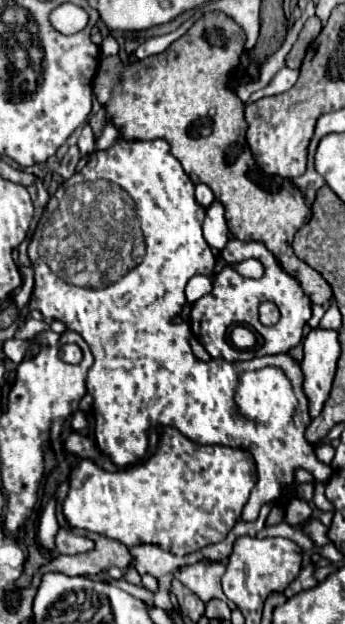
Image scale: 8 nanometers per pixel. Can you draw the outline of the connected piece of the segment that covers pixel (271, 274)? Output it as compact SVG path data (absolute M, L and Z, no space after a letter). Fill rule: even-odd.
M231 238L227 242L225 250L221 252L221 256L229 264L241 262L247 258L257 258L265 266L265 274L261 280L249 280L249 278L241 278L231 266L223 268L221 274L217 274L217 278L215 278L213 290L193 304L193 310L191 310L193 336L205 346L205 350L213 358L223 358L227 362L251 360L251 358L265 356L265 354L285 354L291 348L295 348L303 340L303 326L311 318L311 302L307 302L307 296L303 294L303 288L299 286L299 282L295 282L295 278L291 278L289 274L283 272L279 262L275 262L275 256L261 242L239 242L239 240ZM263 300L275 302L281 310L281 318L273 326L263 326L259 322L257 306ZM235 324L247 324L247 326L255 328L255 332L261 332L261 342L251 350L237 350L235 346L231 346L227 342L227 334L229 334L229 328Z

